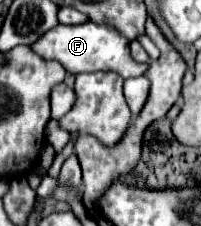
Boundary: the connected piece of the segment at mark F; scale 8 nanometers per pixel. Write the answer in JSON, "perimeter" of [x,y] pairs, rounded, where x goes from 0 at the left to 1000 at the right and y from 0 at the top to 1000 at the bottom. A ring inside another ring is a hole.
{"perimeter":[[[428,93],[408,111],[279,111],[259,137],[239,137],[199,181],[159,199],[159,217],[209,243],[219,261],[279,261],[318,288],[328,314],[398,332],[398,323],[478,323],[478,314],[567,314],[597,341],[687,341],[716,332],[726,279],[677,279],[647,252],[647,181],[617,173],[577,137],[577,119],[547,111],[488,111],[458,93]]]}

